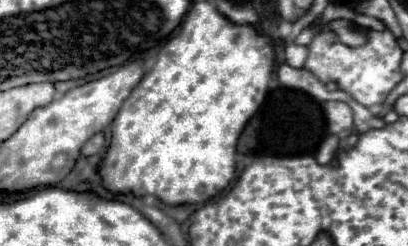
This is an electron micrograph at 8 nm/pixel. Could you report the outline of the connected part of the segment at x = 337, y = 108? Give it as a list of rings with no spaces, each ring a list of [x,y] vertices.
[[[325,102],[325,118],[327,118],[329,132],[339,134],[351,128],[353,110],[345,102]]]

